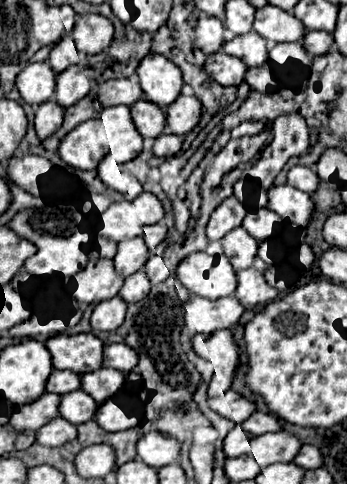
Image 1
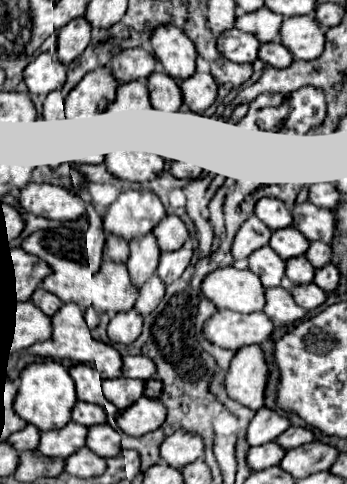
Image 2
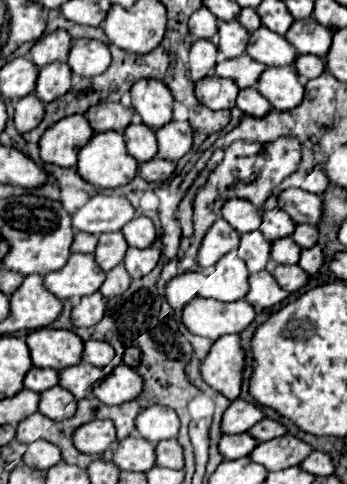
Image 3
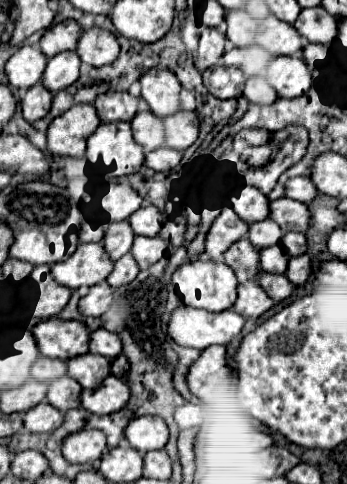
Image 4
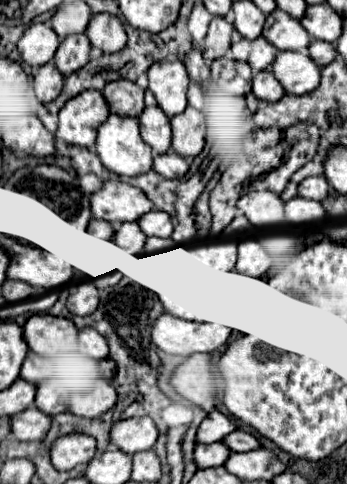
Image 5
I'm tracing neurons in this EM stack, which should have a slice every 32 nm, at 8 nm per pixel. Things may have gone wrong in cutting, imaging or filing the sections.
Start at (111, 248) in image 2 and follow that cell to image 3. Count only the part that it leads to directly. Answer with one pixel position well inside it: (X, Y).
(87, 243)

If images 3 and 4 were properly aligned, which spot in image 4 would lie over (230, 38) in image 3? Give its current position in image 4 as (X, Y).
(240, 28)

